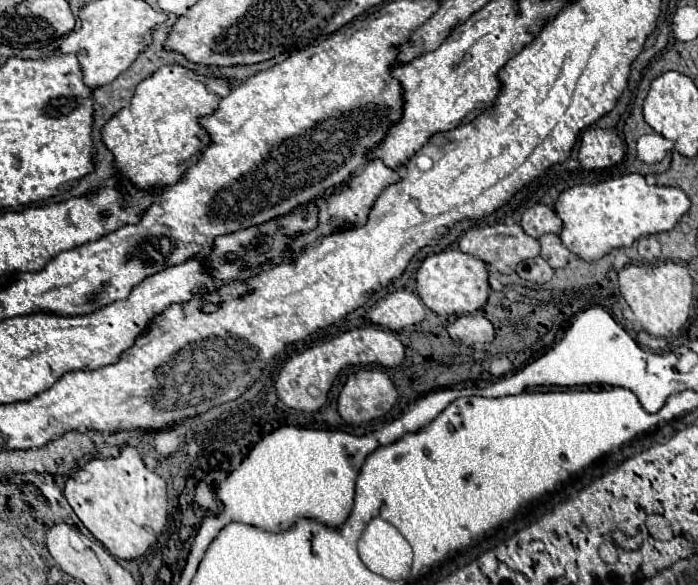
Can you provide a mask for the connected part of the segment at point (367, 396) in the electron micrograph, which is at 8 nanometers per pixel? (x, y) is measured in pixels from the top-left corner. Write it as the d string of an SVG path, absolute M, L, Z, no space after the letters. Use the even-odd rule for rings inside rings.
M356 371L348 375L340 397L338 413L348 423L364 423L386 415L398 399L398 391L384 371Z

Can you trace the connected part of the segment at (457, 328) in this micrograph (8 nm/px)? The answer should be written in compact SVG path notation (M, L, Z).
M460 315L448 325L448 335L452 339L462 341L464 345L472 347L476 343L492 343L494 341L494 327L482 315Z

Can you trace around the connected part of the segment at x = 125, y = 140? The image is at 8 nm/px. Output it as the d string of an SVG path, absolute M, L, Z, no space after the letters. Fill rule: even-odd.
M164 65L152 77L144 79L136 87L130 105L124 107L118 115L114 115L102 129L104 145L114 153L116 167L124 173L124 179L140 189L178 183L182 179L182 173L186 173L186 169L194 165L198 157L202 157L202 149L210 145L210 135L206 133L206 129L202 129L200 119L204 115L214 113L214 109L218 109L218 99L226 97L230 89L232 79L228 77L212 79L208 75L198 75L194 69L188 69L184 65Z

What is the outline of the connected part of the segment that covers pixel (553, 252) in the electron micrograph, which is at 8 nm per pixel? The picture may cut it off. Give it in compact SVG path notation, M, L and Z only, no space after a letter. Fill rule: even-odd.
M542 235L540 239L540 245L542 245L542 251L540 255L554 267L554 269L560 269L560 267L566 267L568 265L568 257L570 257L570 251L562 245L560 237L558 235Z

